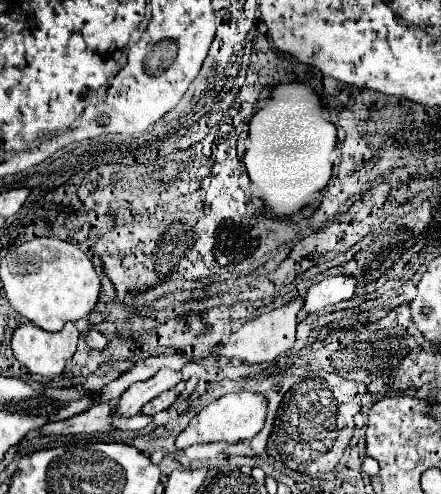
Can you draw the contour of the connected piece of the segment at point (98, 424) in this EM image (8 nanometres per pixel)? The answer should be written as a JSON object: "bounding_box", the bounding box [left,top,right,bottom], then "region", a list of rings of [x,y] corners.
{"bounding_box":[39,403,111,435],"region":[[[101,403],[101,405],[93,405],[87,411],[73,415],[65,421],[55,421],[55,423],[47,423],[45,427],[41,427],[39,431],[43,435],[79,435],[79,433],[103,433],[103,431],[111,431],[111,403]]]}

